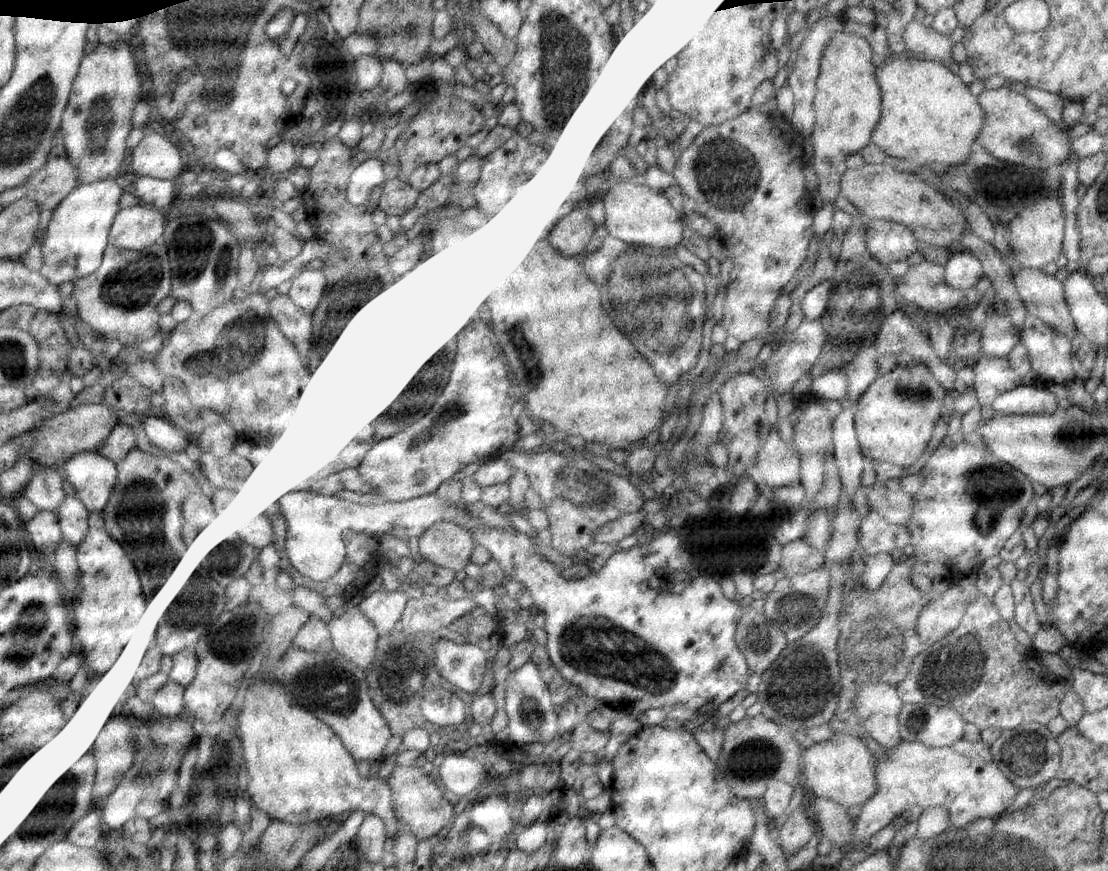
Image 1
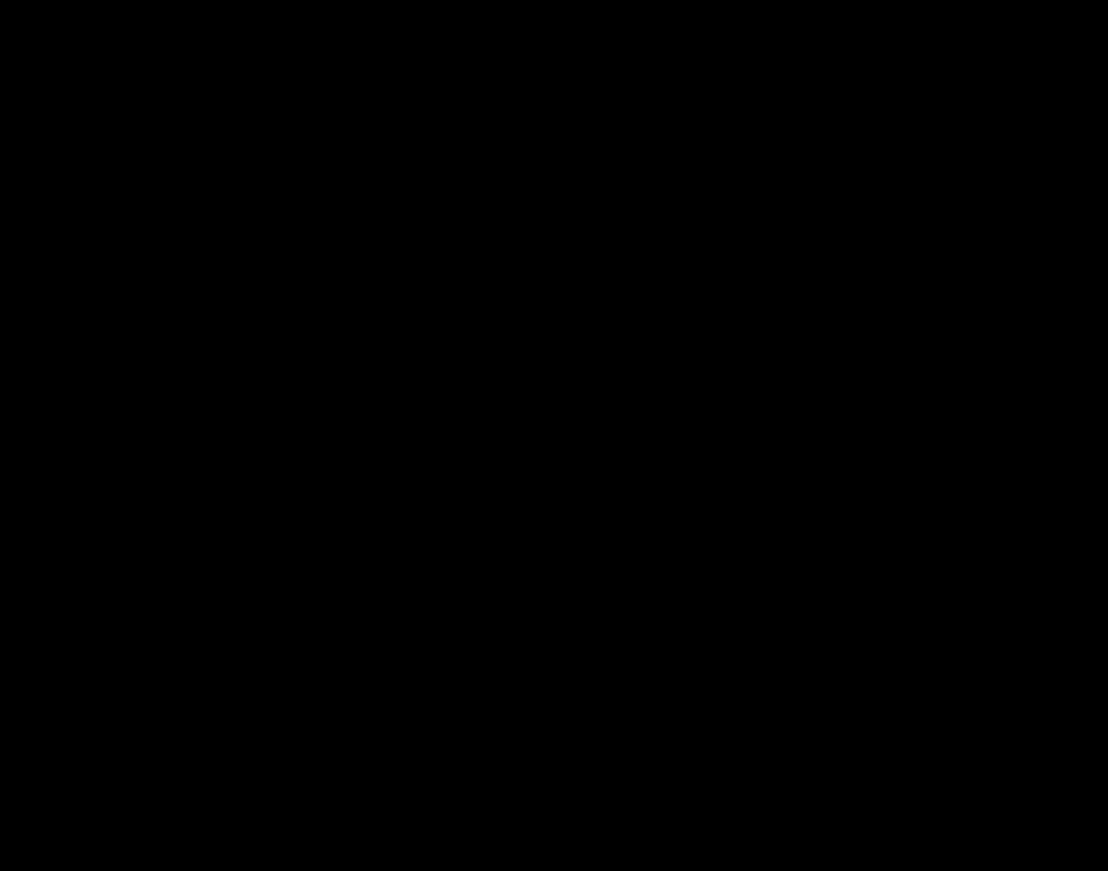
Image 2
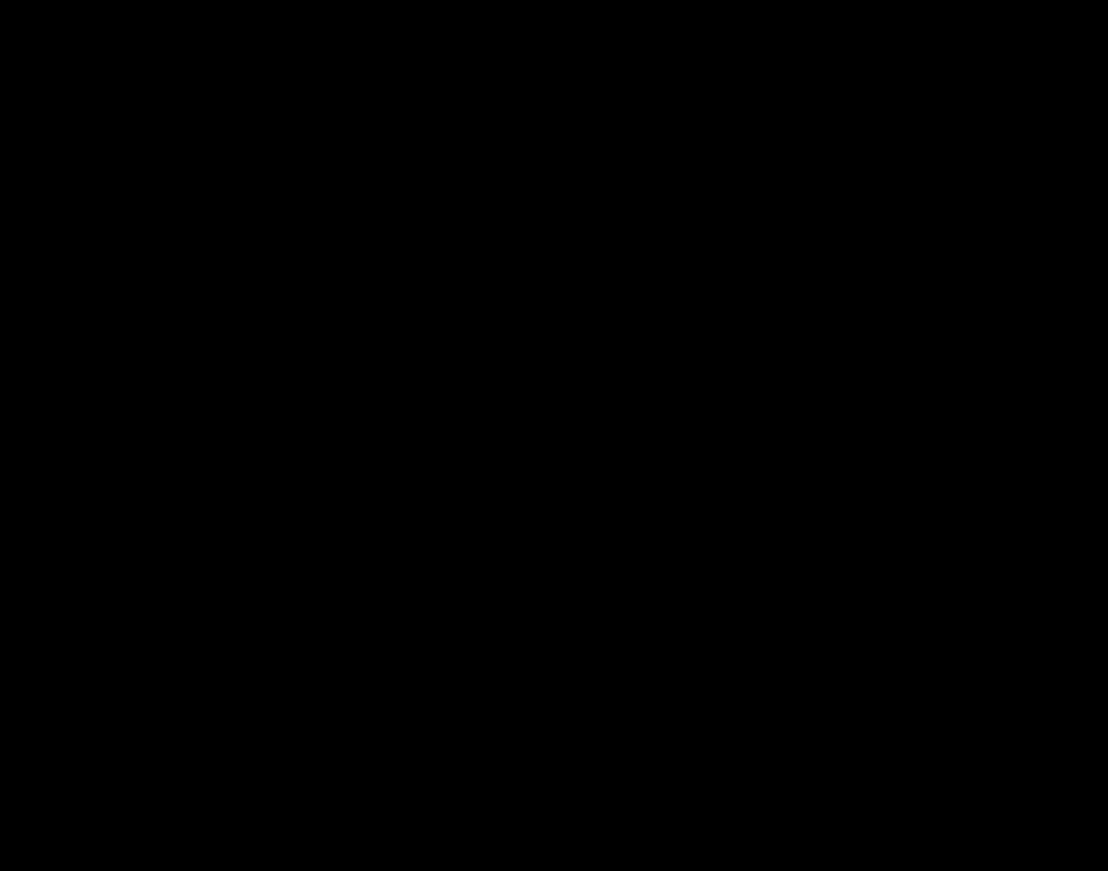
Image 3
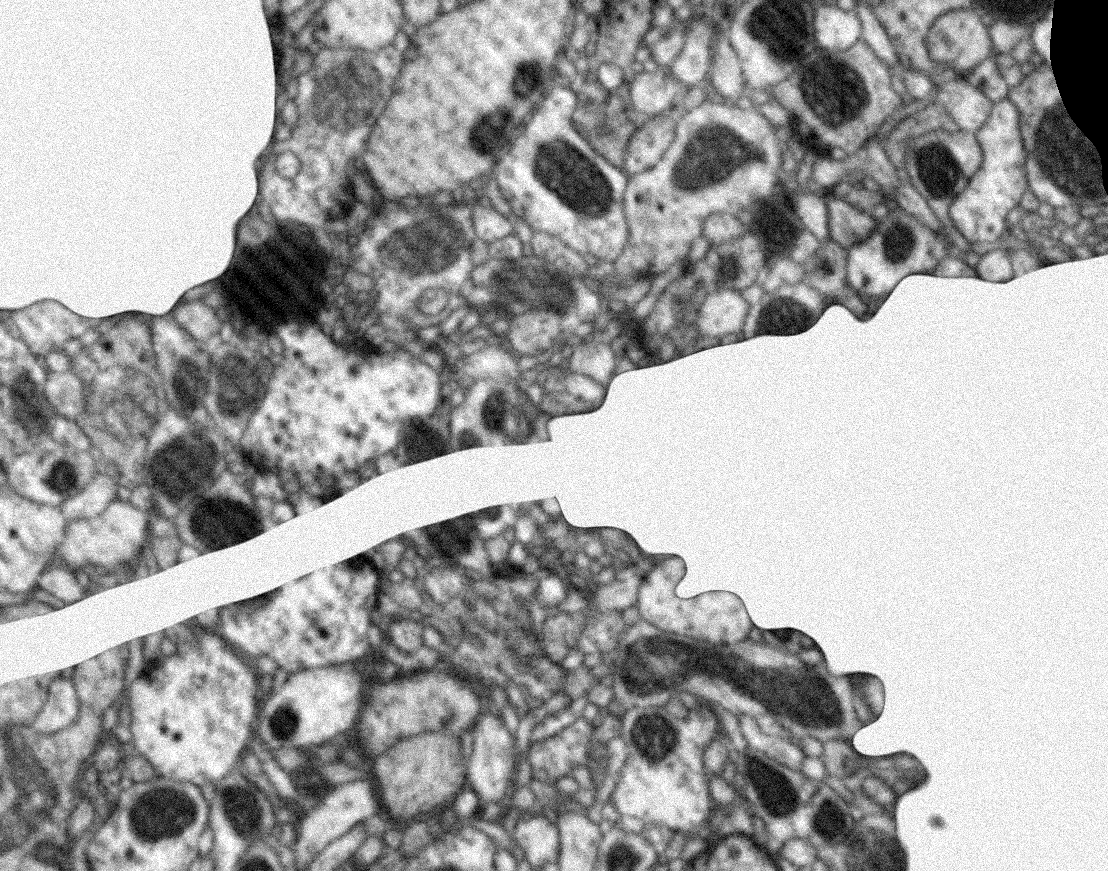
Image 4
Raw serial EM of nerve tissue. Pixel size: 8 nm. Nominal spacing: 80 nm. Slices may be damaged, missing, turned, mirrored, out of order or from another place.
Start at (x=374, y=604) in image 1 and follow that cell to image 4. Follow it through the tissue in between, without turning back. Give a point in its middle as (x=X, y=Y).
(x=591, y=358)

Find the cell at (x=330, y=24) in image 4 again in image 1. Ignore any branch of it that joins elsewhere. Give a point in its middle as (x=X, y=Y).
(x=633, y=213)

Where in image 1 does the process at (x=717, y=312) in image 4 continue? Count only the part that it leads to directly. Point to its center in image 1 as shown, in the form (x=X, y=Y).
(x=256, y=528)

